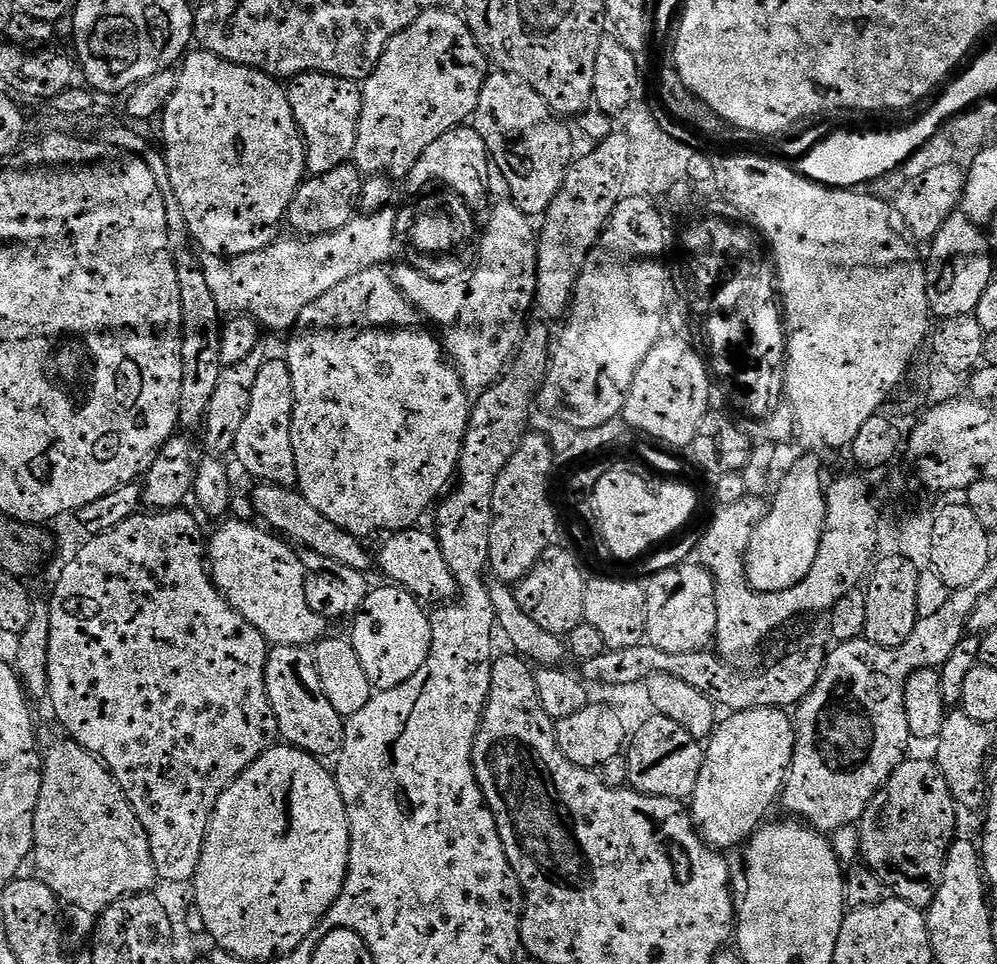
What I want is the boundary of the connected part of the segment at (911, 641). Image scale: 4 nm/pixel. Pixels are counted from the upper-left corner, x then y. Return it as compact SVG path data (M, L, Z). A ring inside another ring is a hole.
M976 588L955 589L938 614L916 621L916 628L901 648L883 648L867 638L861 638L837 643L836 649L827 653L820 680L794 712L796 756L786 785L789 806L808 827L831 834L851 828L865 819L870 805L881 795L889 778L906 759L904 751L908 748L910 733L904 695L908 679L919 668L939 669L950 658L955 646L966 635L971 612L980 598L981 593Z

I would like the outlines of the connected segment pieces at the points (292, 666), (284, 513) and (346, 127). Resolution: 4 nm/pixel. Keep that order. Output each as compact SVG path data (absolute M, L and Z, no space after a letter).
M299 644L273 647L268 654L264 681L272 709L280 723L280 735L291 747L301 748L303 752L317 758L335 757L344 749L346 720L338 714L338 710L334 710L334 706L330 706L330 698L326 698L311 647Z
M265 483L256 487L260 488L253 490L252 504L256 507L257 514L261 516L259 519L273 533L295 542L301 549L316 551L328 559L333 559L342 567L350 567L352 570L365 573L369 571L368 552L364 549L365 541L359 536L352 536L346 530L334 526L334 522L330 522L326 514L320 514L318 510L314 510L314 506L310 506L310 502L306 502L306 498L296 488L283 488L277 484Z
M318 72L297 76L293 84L296 85L290 88L292 109L304 134L308 172L319 178L327 172L333 172L335 168L345 167L356 151L360 118L366 107L366 96L364 100L360 93L361 85L337 76L322 76Z

